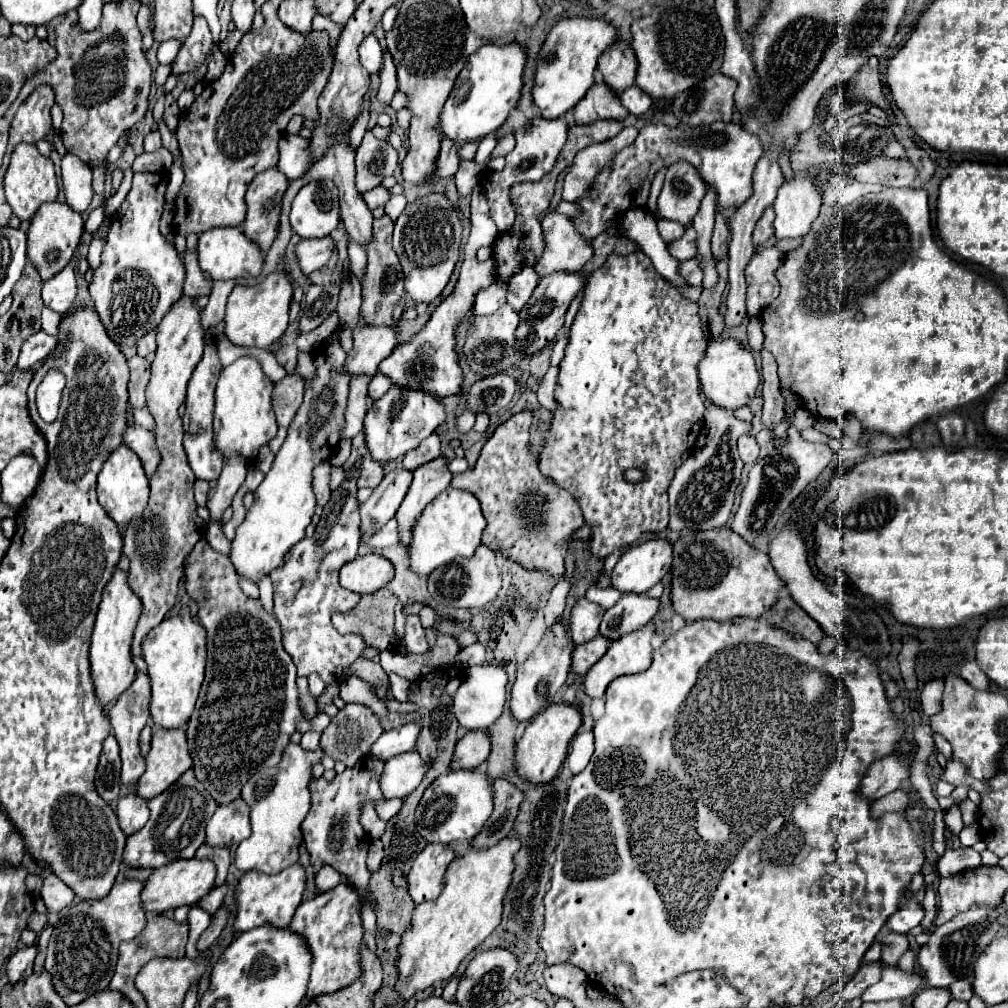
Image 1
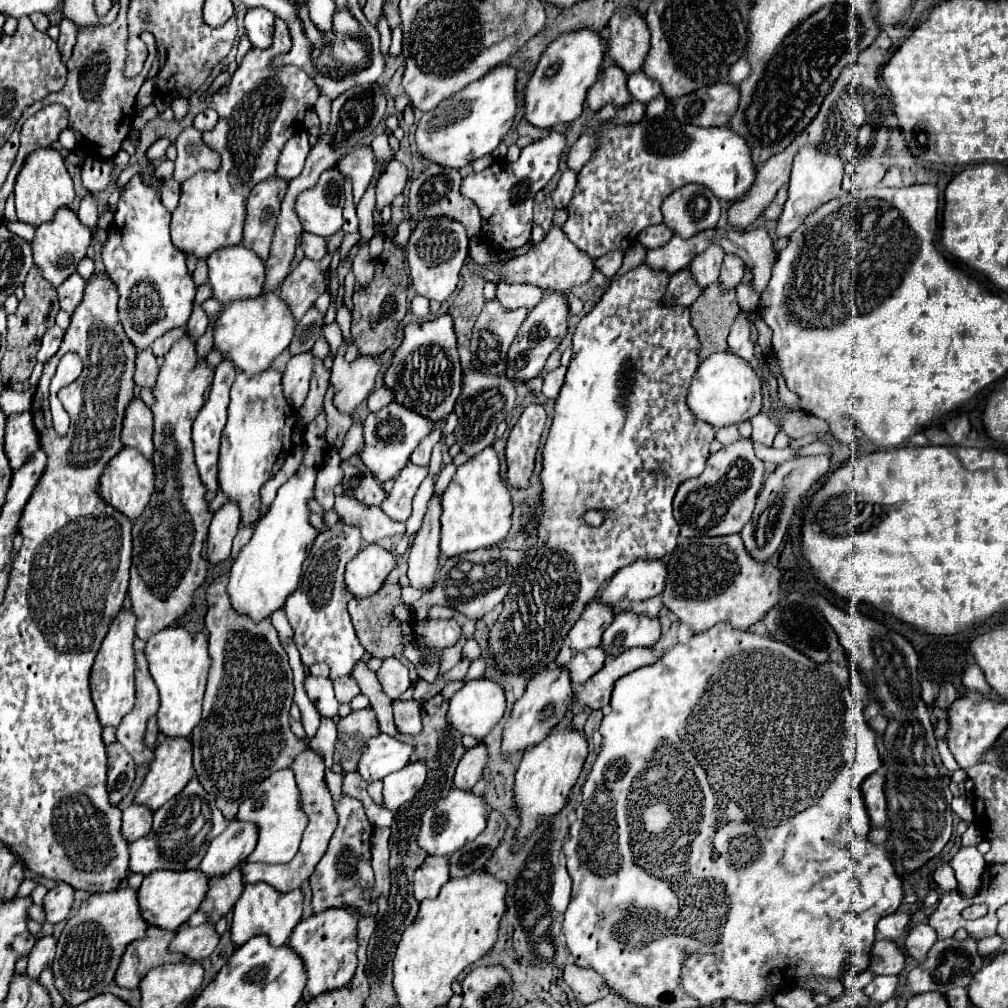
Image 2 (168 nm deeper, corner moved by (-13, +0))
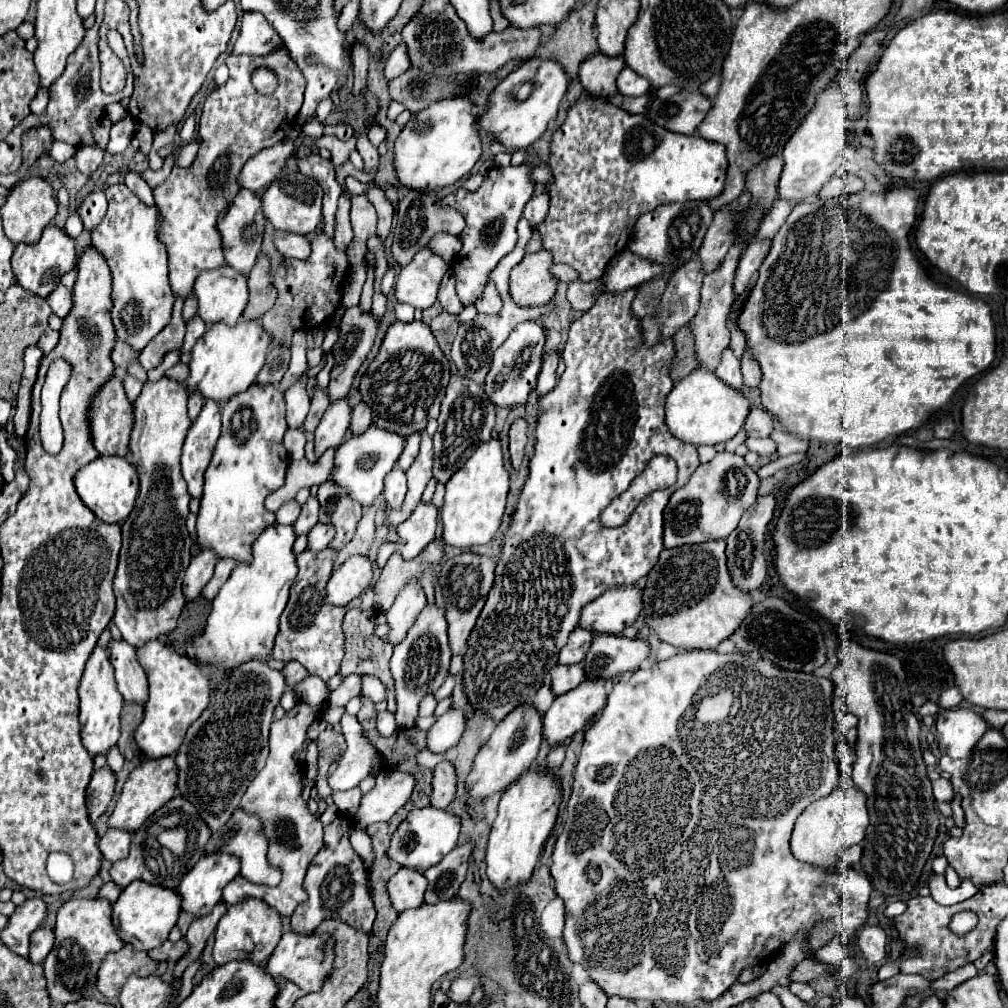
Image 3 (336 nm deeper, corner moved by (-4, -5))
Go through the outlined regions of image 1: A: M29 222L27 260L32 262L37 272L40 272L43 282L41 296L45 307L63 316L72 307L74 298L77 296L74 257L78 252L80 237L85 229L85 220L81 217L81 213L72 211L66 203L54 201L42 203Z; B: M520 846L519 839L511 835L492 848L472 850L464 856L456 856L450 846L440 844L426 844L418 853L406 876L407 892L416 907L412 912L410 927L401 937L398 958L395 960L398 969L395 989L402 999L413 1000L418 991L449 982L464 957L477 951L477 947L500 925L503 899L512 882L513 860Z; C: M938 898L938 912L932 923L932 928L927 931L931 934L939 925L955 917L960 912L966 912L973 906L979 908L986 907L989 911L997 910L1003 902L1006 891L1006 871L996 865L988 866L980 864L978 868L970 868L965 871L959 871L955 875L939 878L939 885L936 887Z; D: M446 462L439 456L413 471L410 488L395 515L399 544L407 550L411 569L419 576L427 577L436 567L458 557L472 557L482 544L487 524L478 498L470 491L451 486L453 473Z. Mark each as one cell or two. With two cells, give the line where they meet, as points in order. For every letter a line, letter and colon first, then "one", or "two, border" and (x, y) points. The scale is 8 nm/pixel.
A: two, border (73, 256), (66, 266), (43, 282)
B: two, border (455, 855), (445, 868), (442, 888), (436, 898), (416, 904)
C: one
D: two, border (450, 486), (448, 485), (444, 488), (423, 509), (412, 529), (411, 542), (407, 550)

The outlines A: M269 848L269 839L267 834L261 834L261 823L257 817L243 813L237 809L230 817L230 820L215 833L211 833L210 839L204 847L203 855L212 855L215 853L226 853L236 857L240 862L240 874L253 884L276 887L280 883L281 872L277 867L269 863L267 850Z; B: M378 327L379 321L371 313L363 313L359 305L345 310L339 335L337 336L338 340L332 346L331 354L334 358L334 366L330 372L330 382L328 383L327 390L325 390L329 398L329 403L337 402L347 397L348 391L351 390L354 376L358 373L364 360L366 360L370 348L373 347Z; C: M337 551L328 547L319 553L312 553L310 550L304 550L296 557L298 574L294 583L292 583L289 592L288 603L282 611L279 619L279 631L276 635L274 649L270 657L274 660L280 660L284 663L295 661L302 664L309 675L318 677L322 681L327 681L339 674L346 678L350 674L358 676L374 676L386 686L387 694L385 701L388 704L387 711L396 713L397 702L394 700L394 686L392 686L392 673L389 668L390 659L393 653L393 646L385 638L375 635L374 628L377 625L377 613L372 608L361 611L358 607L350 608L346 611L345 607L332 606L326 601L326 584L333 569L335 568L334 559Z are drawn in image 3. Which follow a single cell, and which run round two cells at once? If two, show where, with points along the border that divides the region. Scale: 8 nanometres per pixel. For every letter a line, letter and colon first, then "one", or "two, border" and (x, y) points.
A: one
B: one
C: two, border (347, 611), (343, 616), (341, 624), (344, 652), (343, 658), (339, 663), (338, 673)

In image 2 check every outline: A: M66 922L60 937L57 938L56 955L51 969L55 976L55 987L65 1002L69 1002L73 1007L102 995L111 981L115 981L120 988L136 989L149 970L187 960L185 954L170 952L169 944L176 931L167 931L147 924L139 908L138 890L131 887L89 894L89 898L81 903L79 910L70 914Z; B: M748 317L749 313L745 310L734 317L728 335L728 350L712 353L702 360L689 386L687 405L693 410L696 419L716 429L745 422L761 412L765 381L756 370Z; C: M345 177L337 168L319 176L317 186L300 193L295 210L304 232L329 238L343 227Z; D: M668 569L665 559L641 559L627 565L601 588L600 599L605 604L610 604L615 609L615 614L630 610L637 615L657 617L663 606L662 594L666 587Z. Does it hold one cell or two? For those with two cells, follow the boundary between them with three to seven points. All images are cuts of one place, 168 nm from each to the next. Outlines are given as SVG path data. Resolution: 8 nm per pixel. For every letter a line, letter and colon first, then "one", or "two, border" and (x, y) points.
A: two, border (150, 926), (143, 937), (135, 939), (124, 950), (114, 980)
B: two, border (728, 350), (730, 349), (754, 363)
C: one
D: two, border (661, 594), (659, 593), (644, 600), (633, 601), (629, 605), (630, 609)

